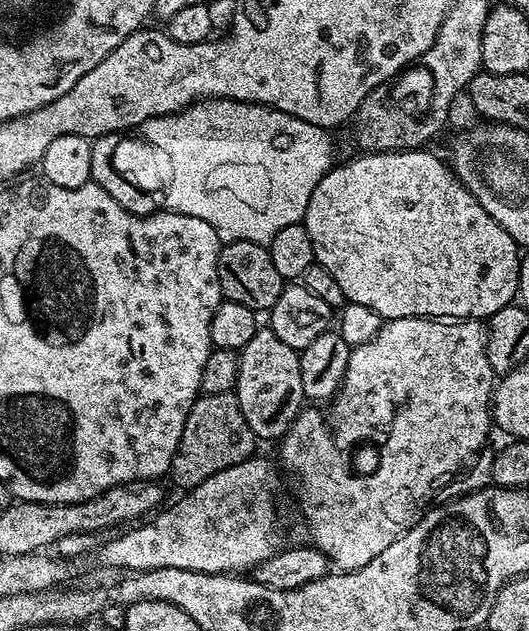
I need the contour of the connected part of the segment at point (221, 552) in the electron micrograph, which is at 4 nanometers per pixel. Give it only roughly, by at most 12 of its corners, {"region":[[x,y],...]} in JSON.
{"region":[[273,466],[212,474],[101,563],[242,574],[280,548]]}

